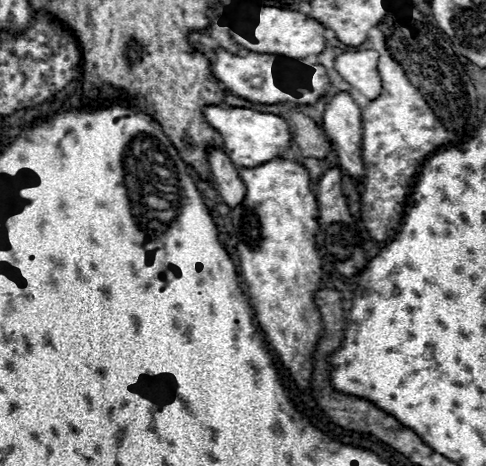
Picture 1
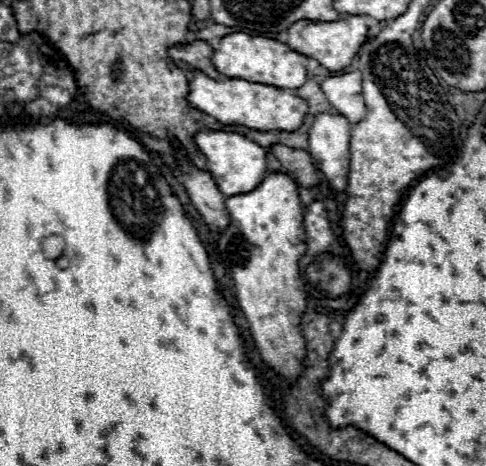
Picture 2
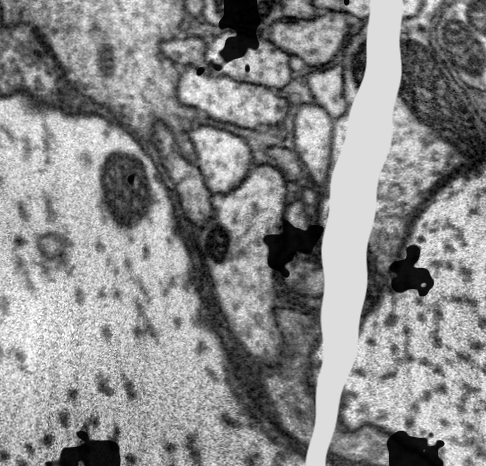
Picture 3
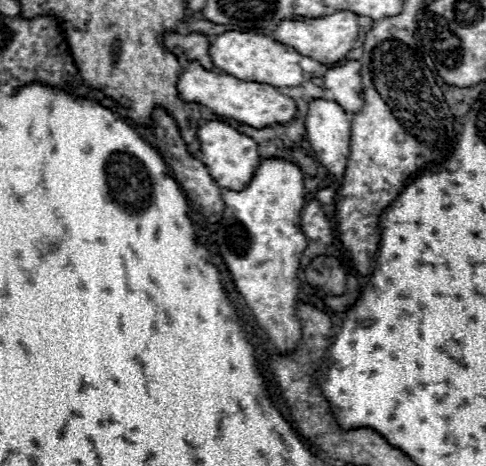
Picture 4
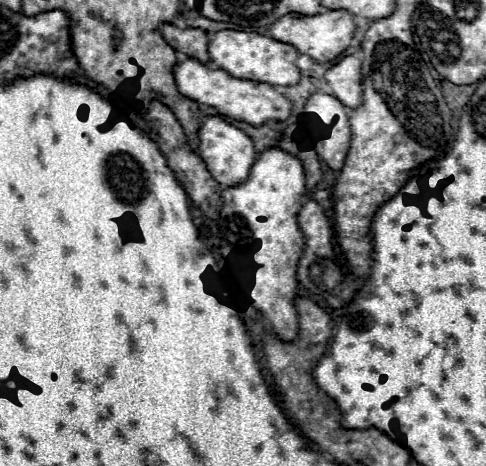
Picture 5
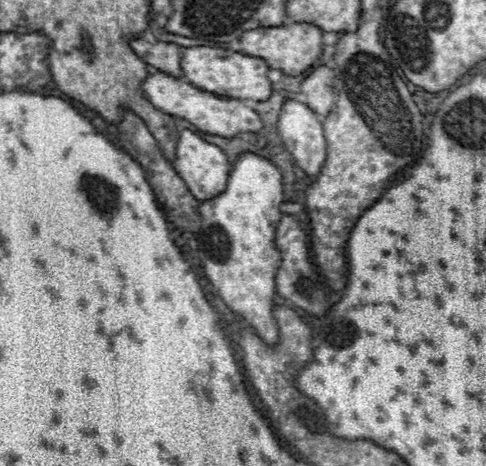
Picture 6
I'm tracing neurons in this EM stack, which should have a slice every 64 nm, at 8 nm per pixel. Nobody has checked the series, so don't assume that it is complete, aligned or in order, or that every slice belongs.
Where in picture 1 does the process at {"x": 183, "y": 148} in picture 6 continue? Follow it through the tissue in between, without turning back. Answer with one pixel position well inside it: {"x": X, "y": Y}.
{"x": 251, "y": 139}

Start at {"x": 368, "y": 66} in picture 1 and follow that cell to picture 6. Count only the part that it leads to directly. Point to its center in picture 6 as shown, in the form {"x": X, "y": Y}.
{"x": 318, "y": 86}

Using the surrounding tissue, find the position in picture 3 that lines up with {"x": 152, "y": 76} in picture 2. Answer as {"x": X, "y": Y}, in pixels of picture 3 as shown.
{"x": 146, "y": 76}

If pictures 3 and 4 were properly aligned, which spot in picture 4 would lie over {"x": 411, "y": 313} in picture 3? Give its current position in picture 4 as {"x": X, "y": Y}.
{"x": 398, "y": 312}

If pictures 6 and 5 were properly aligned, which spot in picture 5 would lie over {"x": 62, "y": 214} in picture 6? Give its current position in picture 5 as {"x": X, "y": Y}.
{"x": 84, "y": 192}

